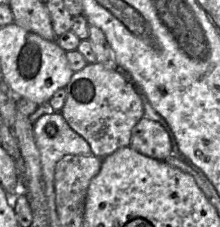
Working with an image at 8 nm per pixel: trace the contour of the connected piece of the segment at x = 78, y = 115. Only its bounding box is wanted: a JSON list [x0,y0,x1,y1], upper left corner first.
[60,64,144,158]

